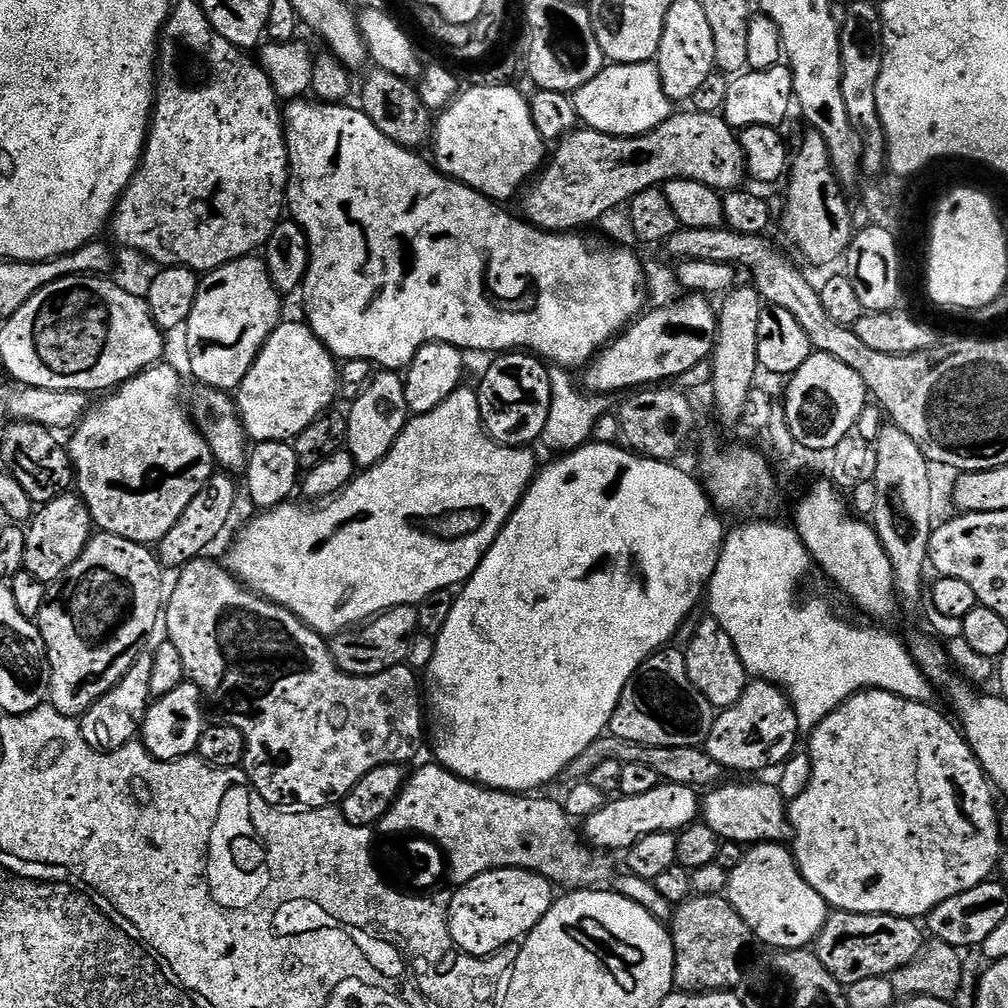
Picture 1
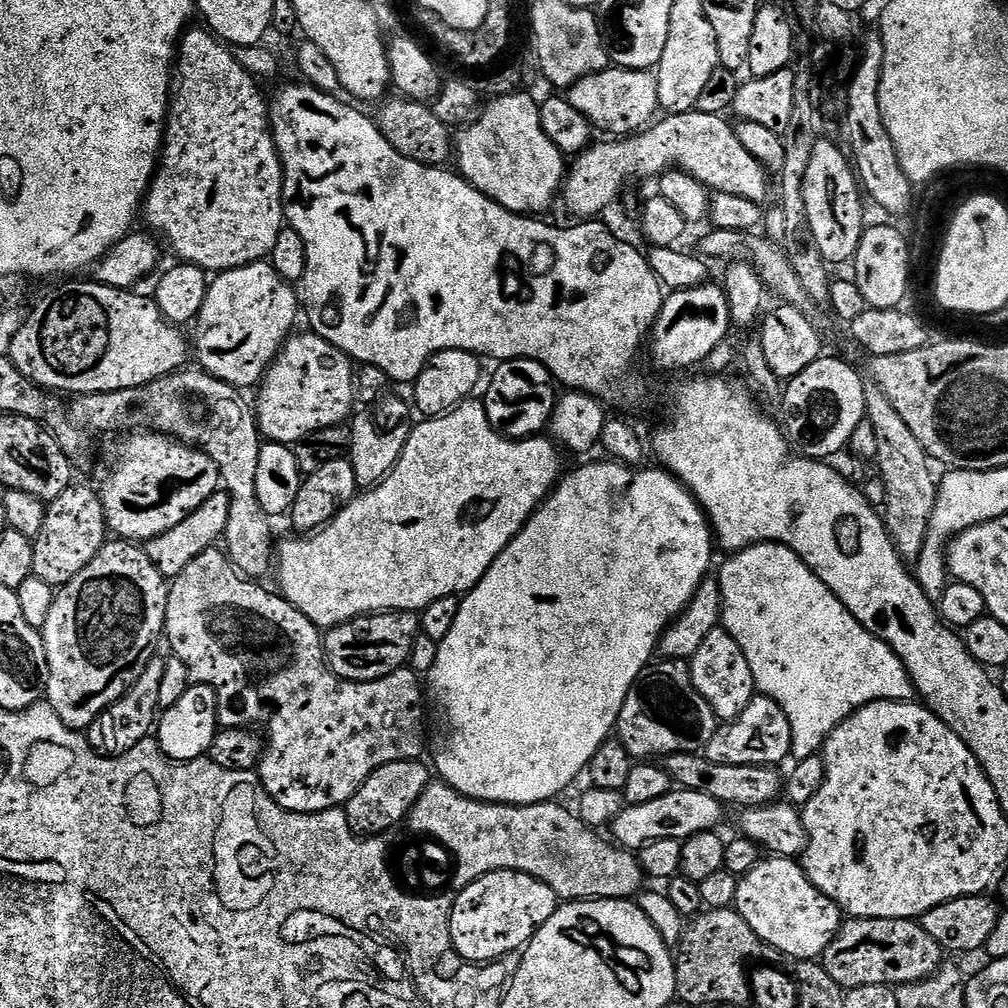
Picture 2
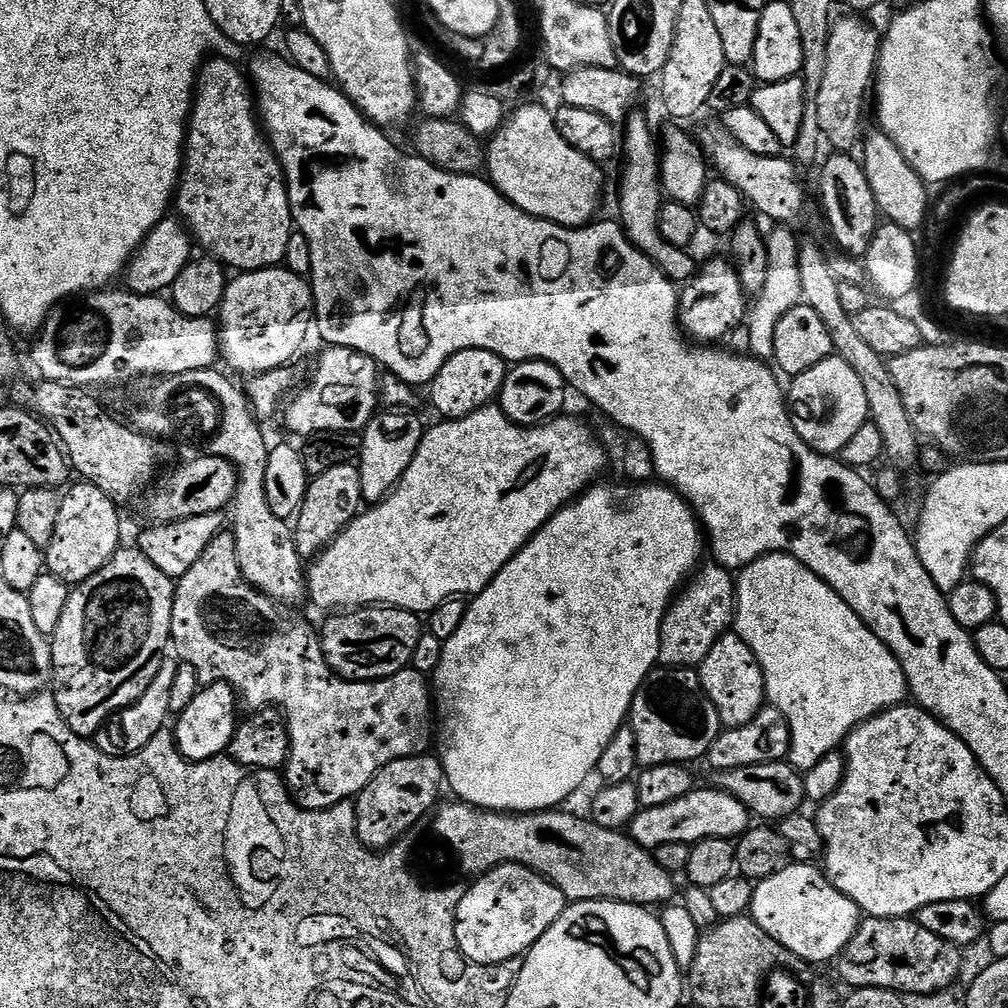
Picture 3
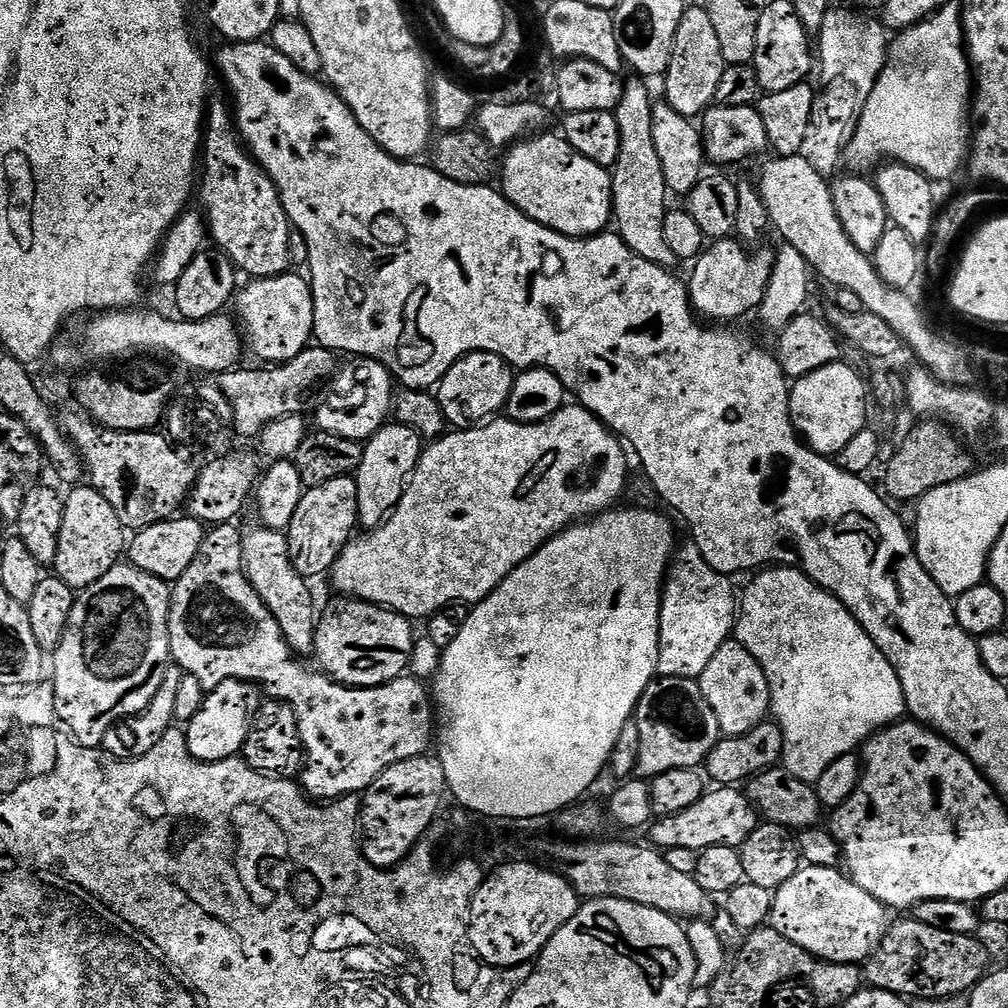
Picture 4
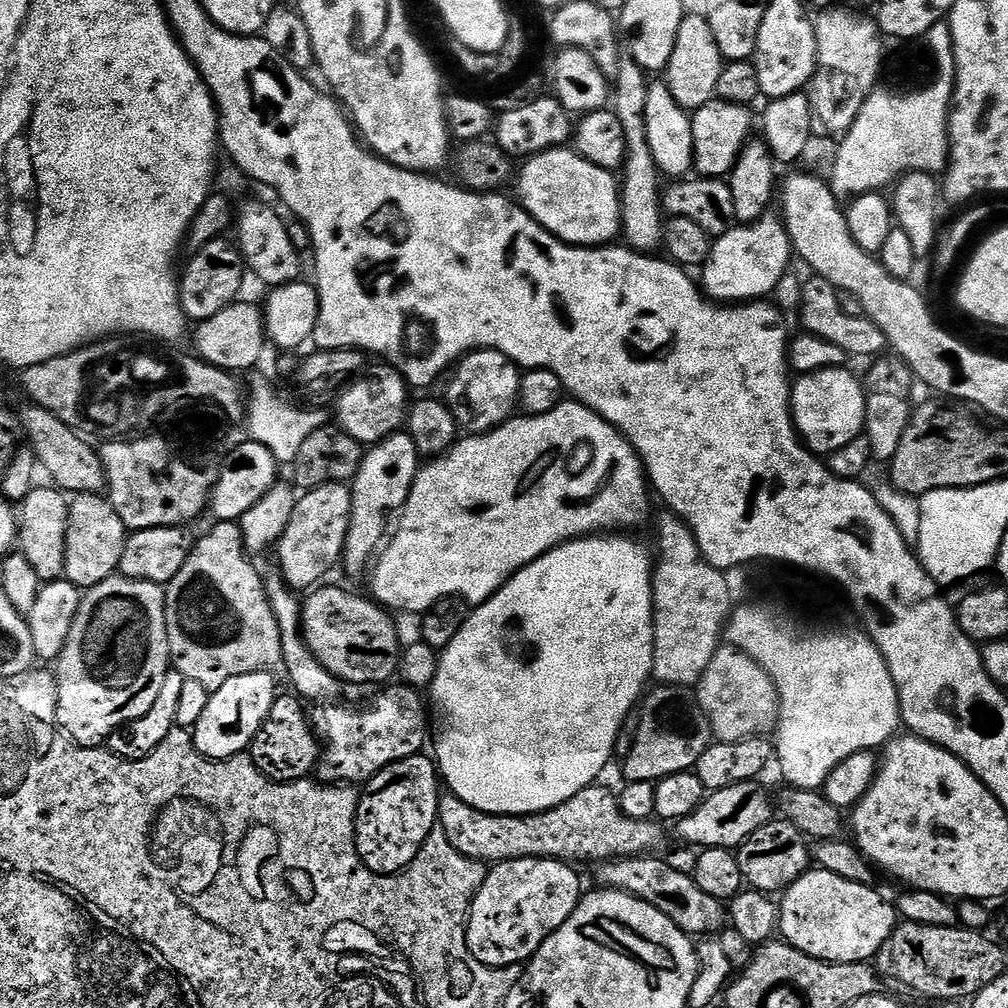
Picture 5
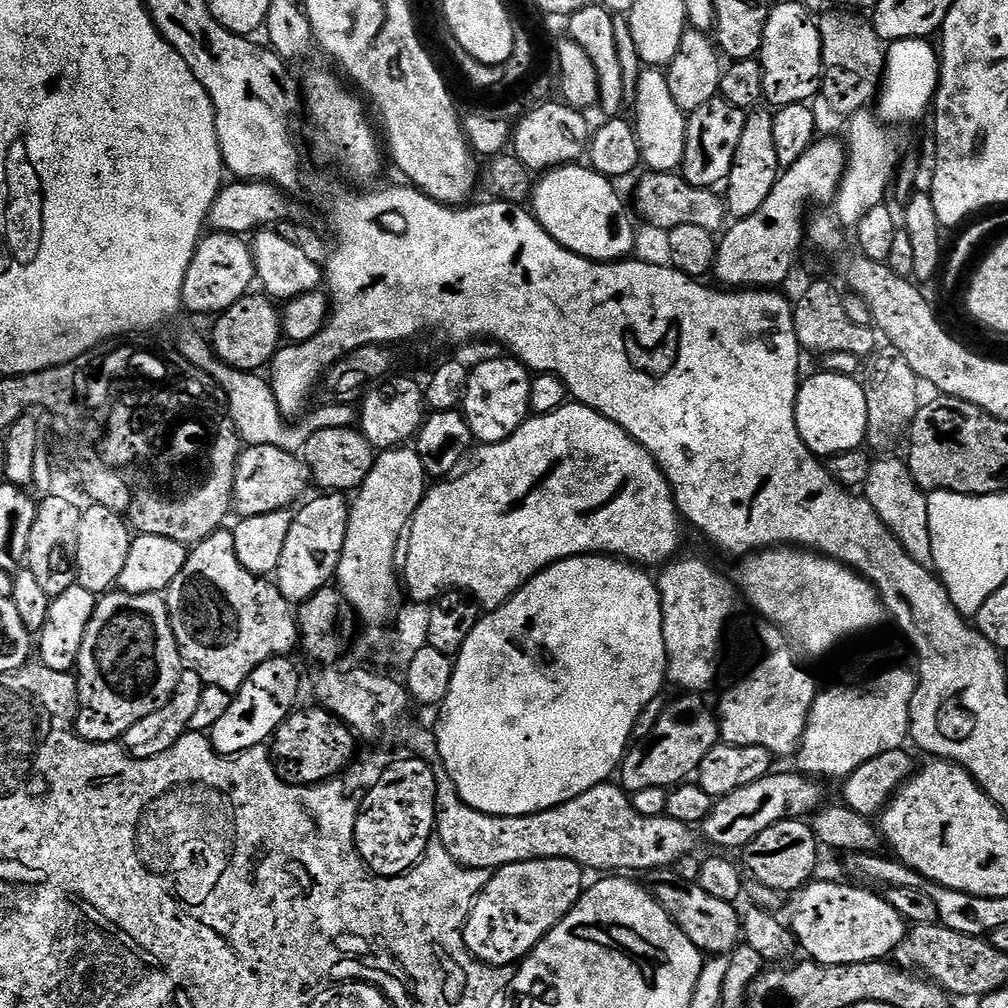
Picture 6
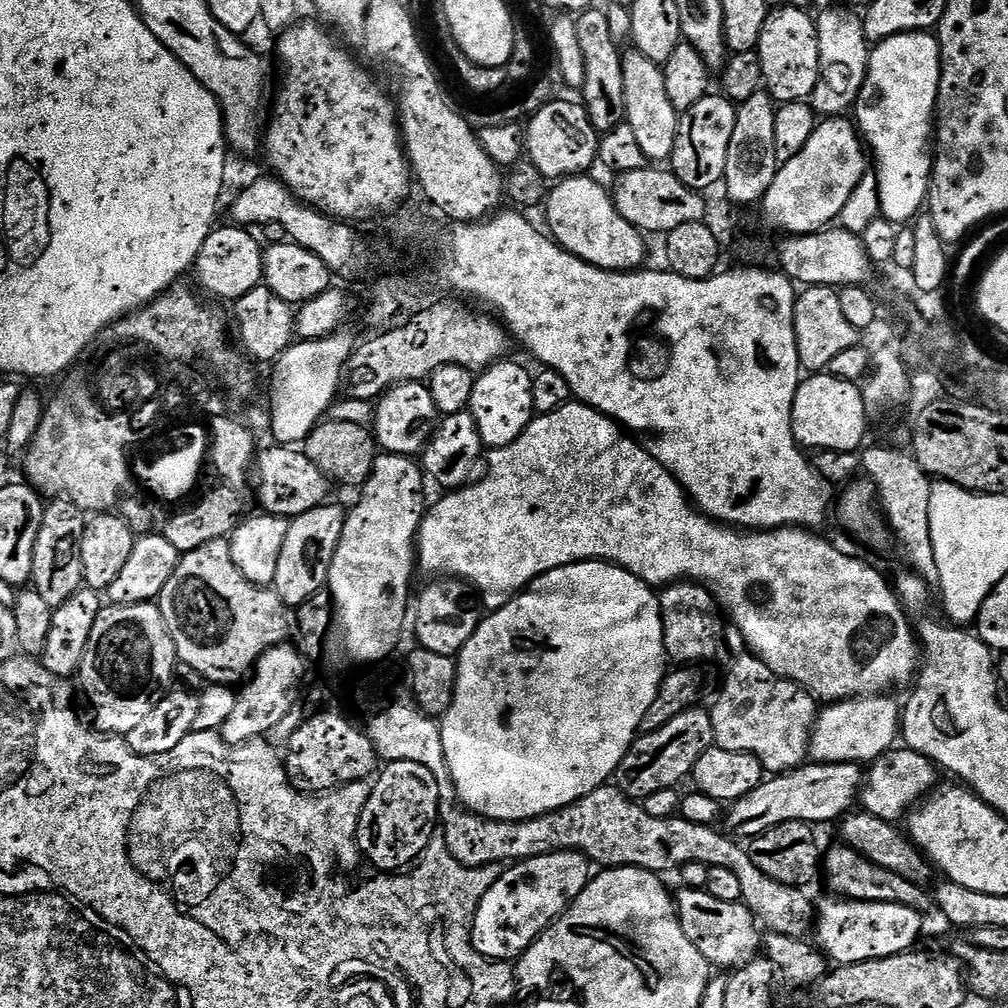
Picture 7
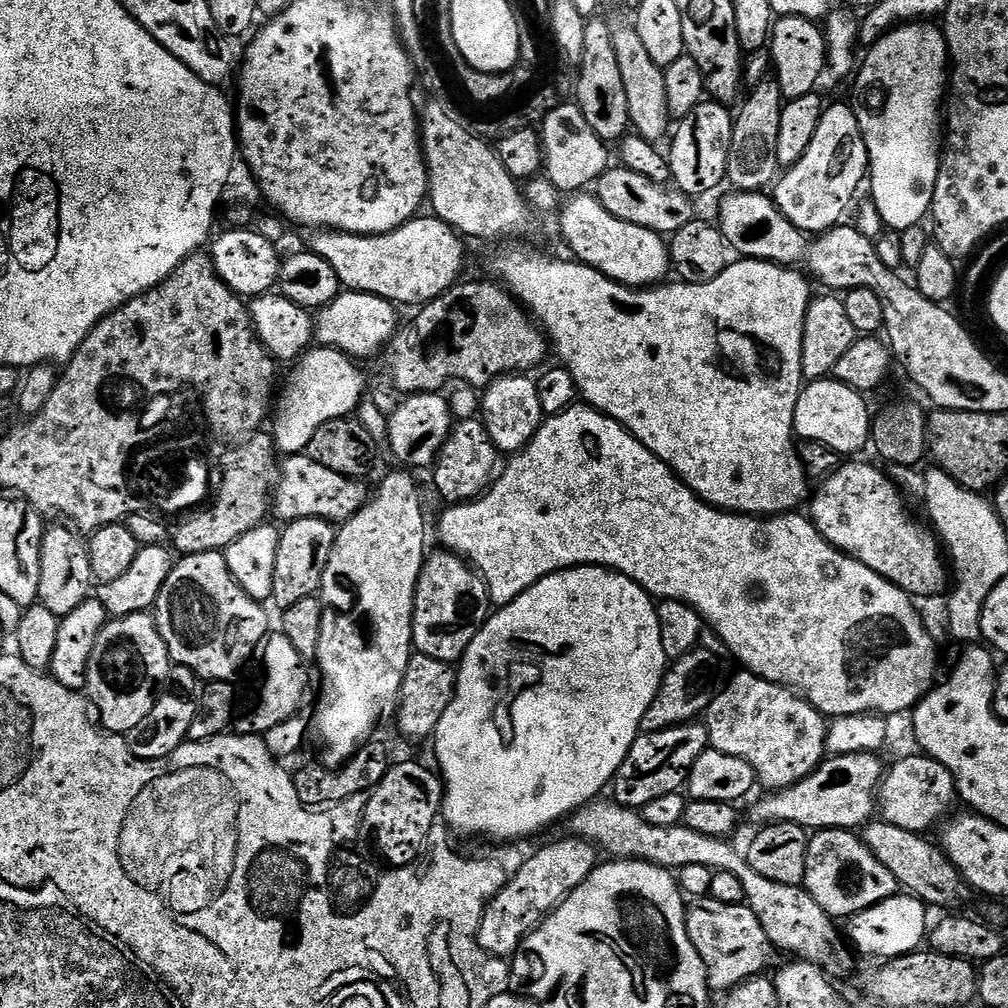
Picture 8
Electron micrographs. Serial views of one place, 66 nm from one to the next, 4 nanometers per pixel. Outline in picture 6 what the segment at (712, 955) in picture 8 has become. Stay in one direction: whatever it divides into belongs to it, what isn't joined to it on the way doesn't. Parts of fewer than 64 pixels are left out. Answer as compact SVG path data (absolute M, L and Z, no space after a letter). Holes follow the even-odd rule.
M657 870L647 873L646 884L656 901L668 911L668 917L675 922L704 954L728 954L742 940L742 916L736 904L722 902L706 894L702 886L691 880L682 880L672 870Z

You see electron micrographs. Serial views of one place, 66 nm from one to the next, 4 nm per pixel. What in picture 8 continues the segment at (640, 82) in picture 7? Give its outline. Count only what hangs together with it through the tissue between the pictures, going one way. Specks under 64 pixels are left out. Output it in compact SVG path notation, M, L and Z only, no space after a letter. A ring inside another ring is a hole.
M631 24L611 25L614 54L618 57L618 70L622 73L622 86L626 86L626 102L630 105L630 125L635 135L644 140L660 142L670 132L670 117L666 102L666 82L664 69L659 68L650 58L642 38L638 38L638 30Z

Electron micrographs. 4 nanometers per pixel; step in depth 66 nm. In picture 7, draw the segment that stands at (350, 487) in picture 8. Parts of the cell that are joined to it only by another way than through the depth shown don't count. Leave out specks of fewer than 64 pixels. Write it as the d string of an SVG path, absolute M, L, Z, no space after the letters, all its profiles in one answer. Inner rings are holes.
M271 446L259 453L254 461L254 500L260 503L259 511L269 516L291 518L314 510L329 499L327 476L306 458L302 450L292 446Z

